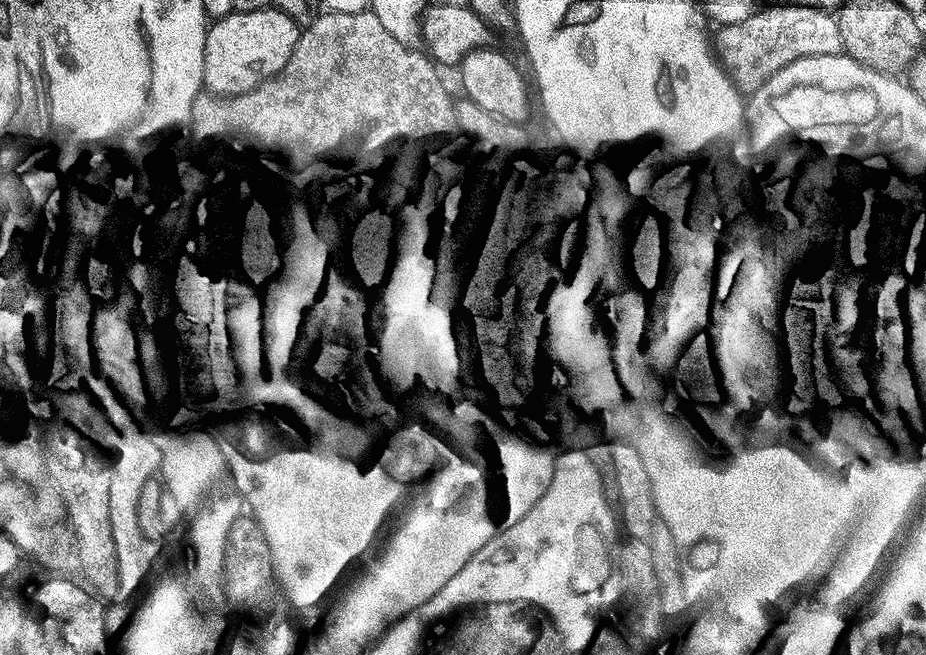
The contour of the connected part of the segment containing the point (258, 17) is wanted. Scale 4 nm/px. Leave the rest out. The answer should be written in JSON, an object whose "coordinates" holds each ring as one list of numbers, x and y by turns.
{"coordinates":[[269,6,250,13,232,11,209,27,204,43,203,87,214,96,237,96,268,80,290,58,302,28,286,13]]}

